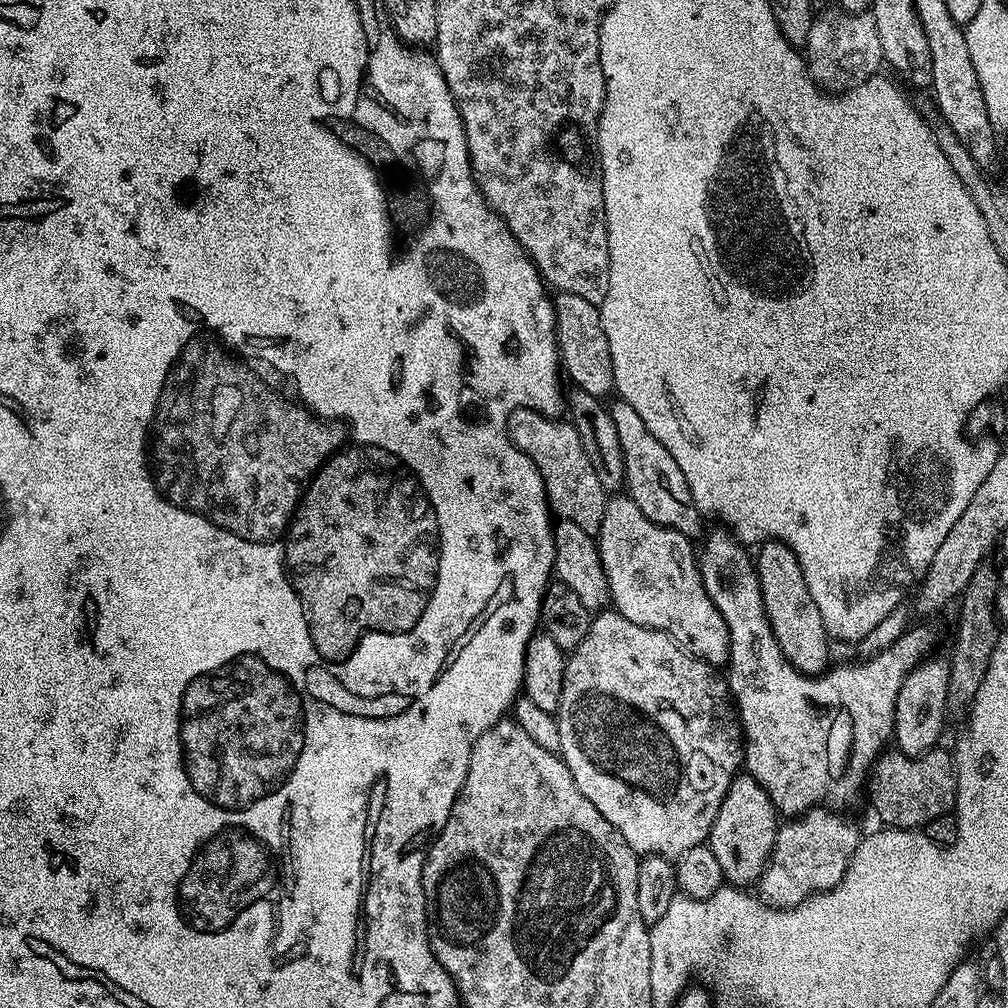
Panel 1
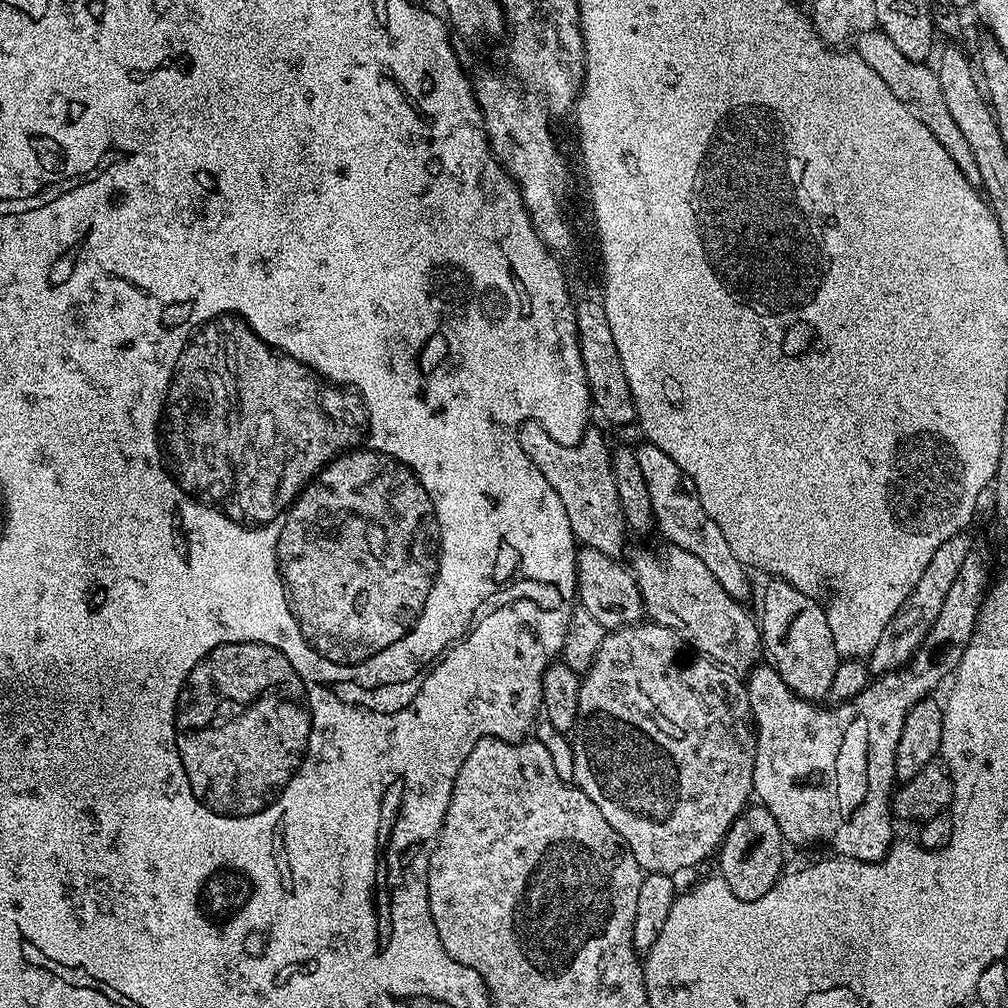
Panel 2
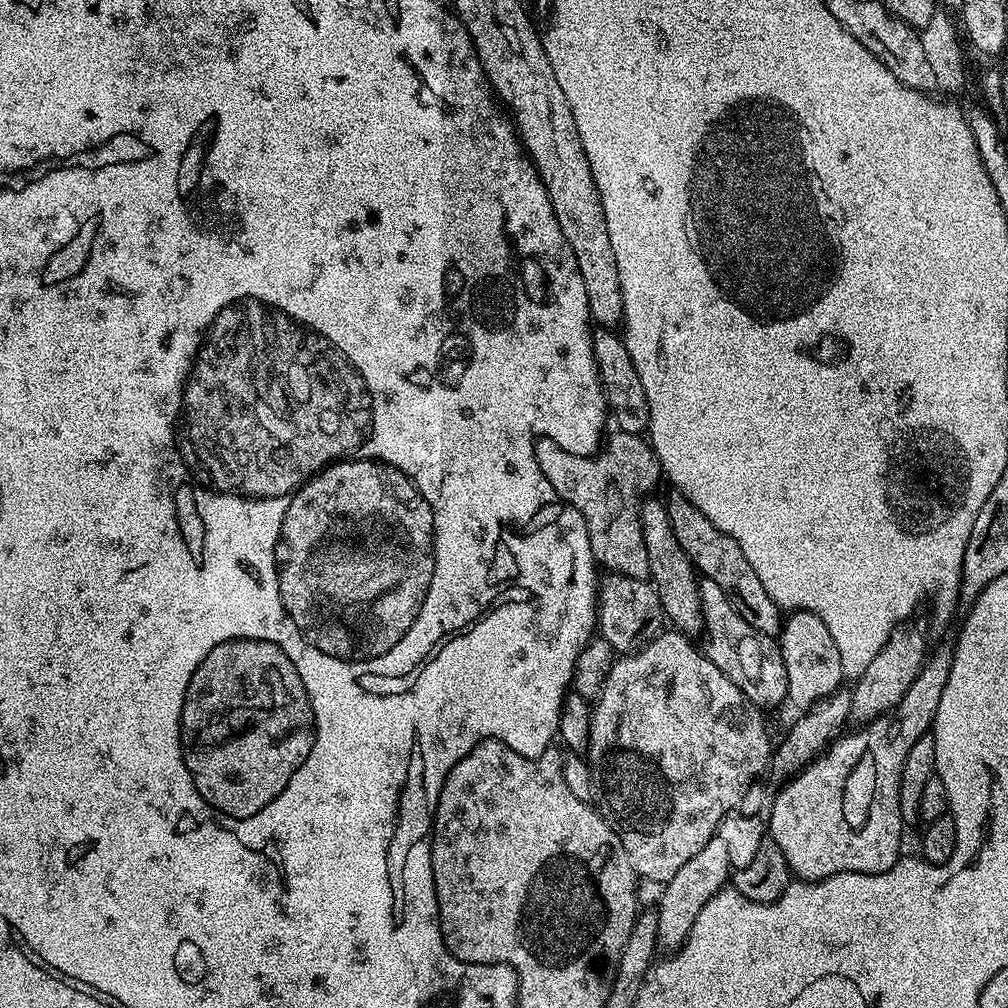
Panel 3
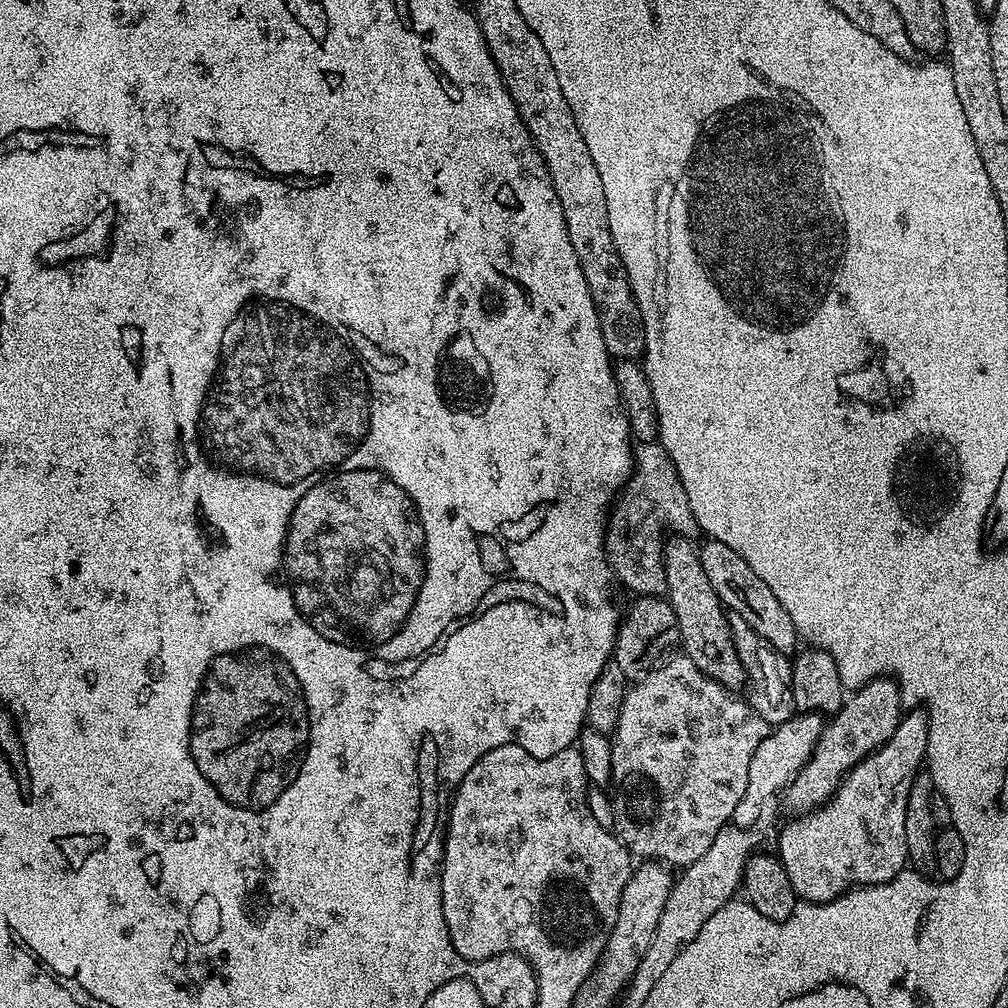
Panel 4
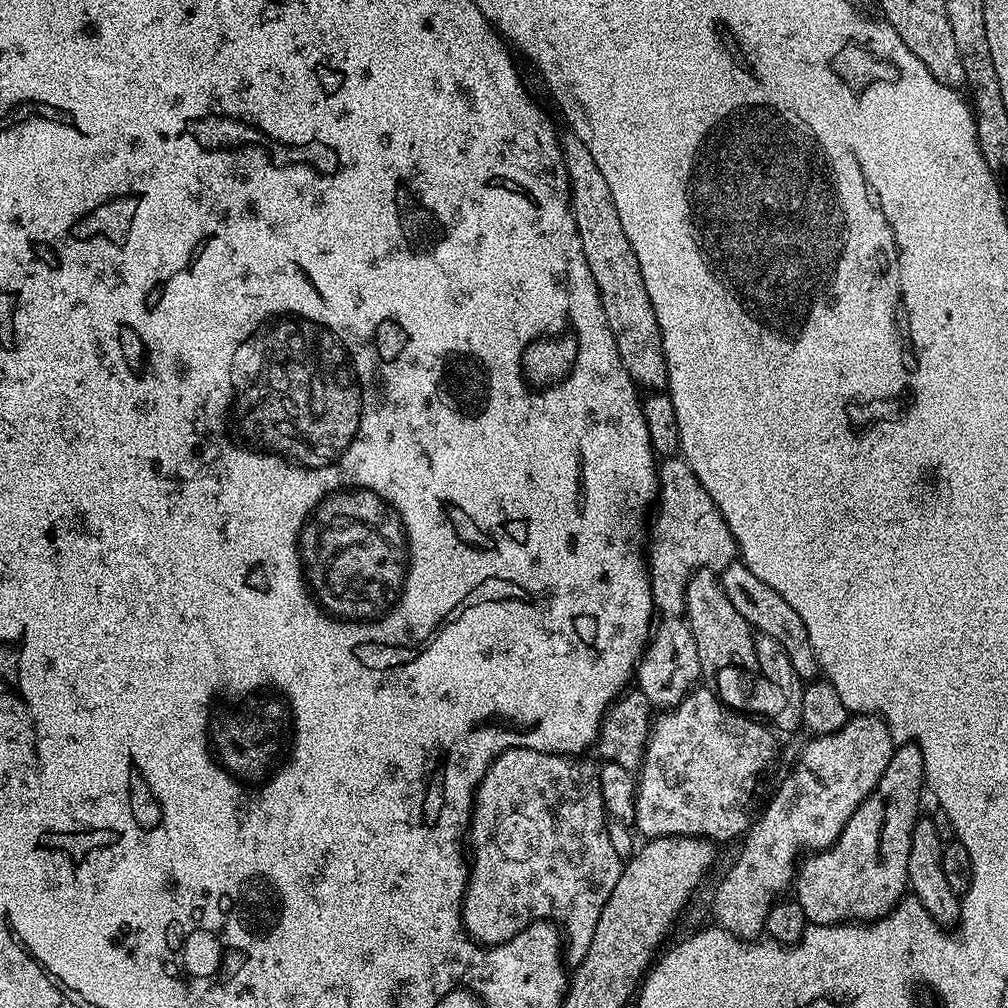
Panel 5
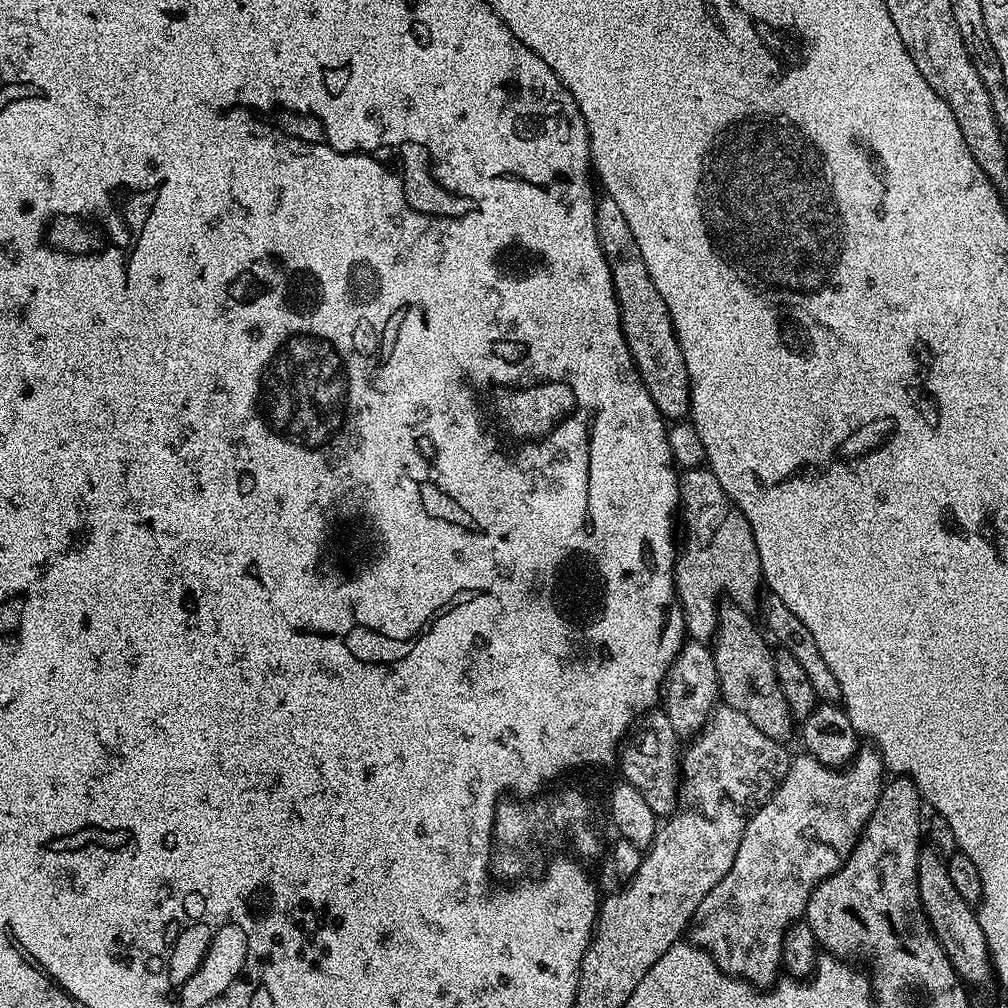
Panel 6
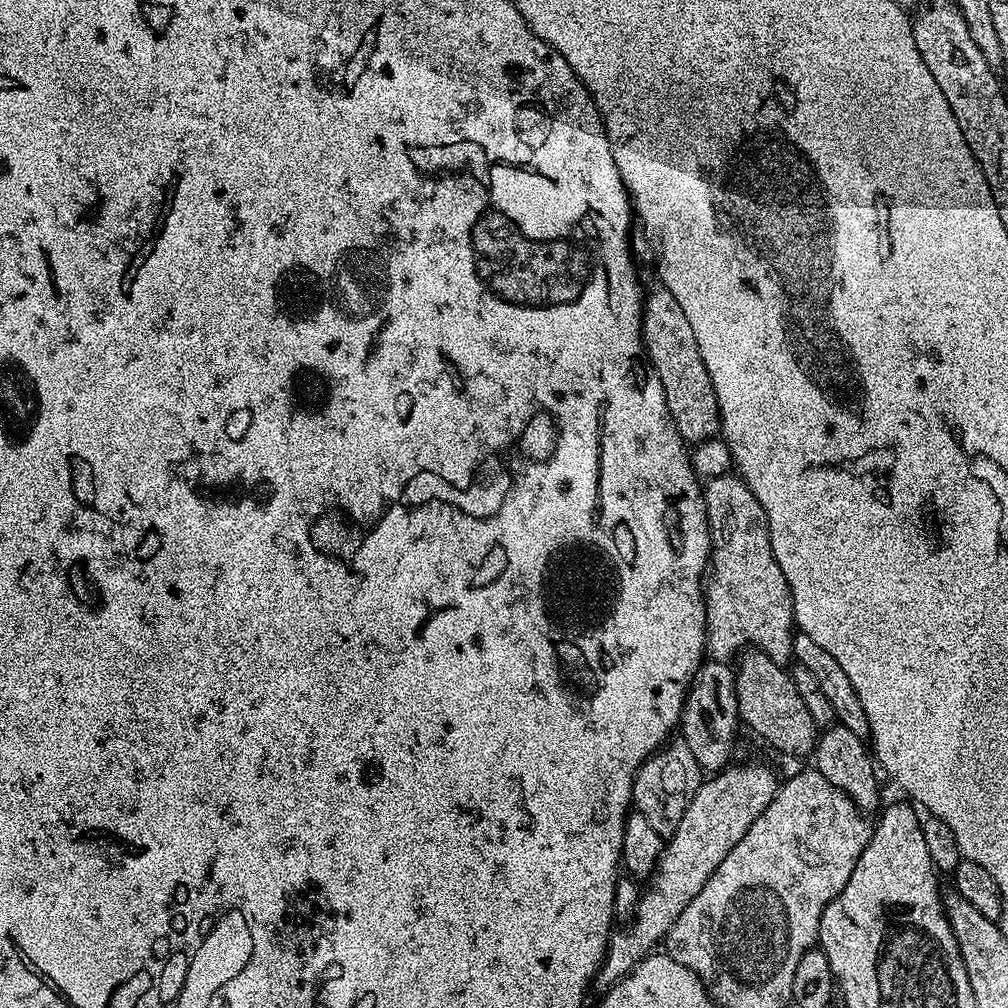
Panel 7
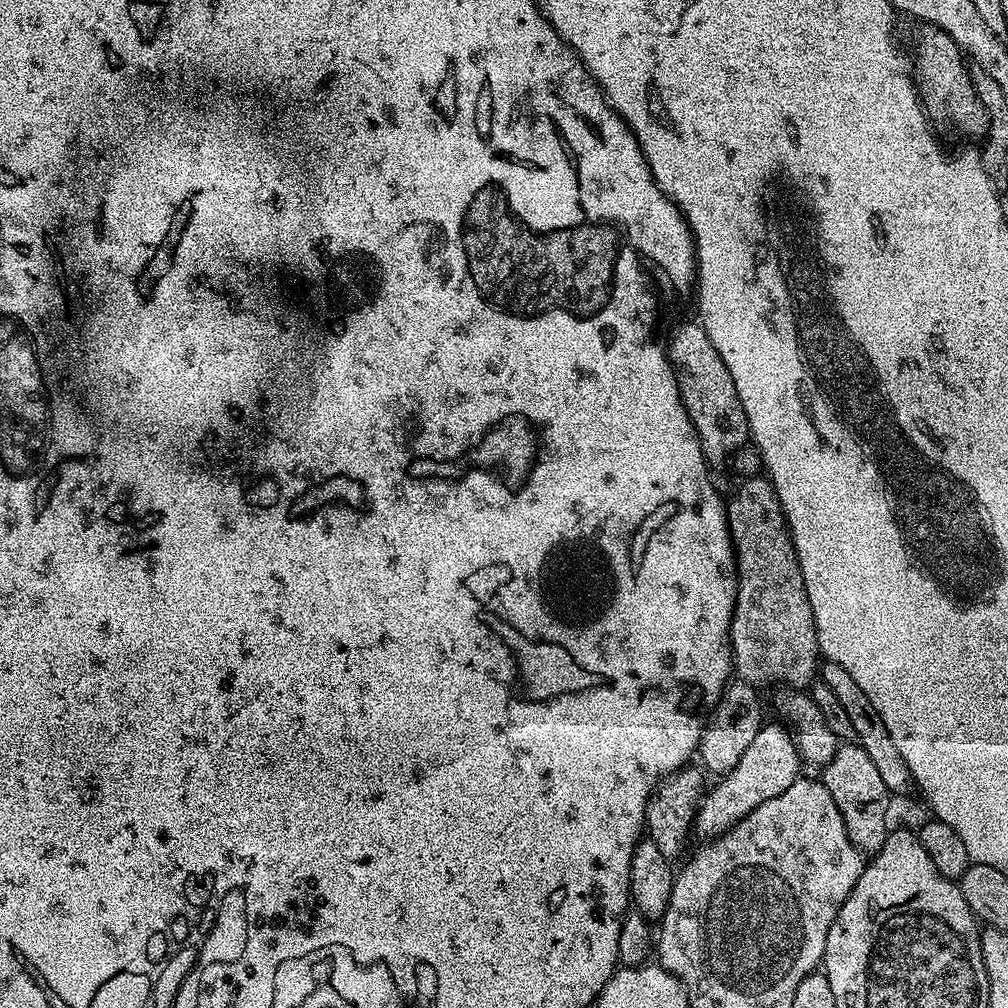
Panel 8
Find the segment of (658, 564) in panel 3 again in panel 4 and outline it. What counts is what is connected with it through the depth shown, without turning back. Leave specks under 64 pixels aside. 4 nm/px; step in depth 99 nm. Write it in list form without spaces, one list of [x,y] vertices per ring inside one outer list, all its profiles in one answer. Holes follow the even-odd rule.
[[[672,534],[663,541],[664,546],[664,569],[666,570],[666,599],[668,605],[674,610],[674,618],[678,618],[678,626],[675,631],[680,635],[680,644],[683,655],[698,666],[698,670],[706,673],[713,671],[712,664],[726,664],[736,660],[734,650],[734,638],[728,625],[728,612],[720,603],[714,586],[710,586],[710,578],[706,578],[706,570],[702,570],[700,553],[697,545],[687,536]]]

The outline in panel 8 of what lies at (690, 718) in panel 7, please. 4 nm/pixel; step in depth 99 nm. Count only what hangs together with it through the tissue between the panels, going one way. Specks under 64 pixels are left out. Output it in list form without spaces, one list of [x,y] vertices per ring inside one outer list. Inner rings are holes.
[[[736,678],[725,688],[716,707],[712,709],[705,725],[704,732],[700,735],[698,760],[709,773],[716,772],[717,777],[724,776],[734,766],[738,766],[738,758],[746,754],[746,746],[754,742],[754,734],[762,726],[760,720],[760,696],[753,685],[745,680]]]

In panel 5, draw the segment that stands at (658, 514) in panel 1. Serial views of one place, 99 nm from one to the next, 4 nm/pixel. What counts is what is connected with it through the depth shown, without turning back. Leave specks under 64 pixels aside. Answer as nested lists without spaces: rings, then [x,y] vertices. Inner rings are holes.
[[[733,562],[719,573],[720,584],[726,590],[726,598],[734,602],[734,610],[746,618],[746,622],[761,636],[774,638],[786,650],[790,658],[790,666],[794,666],[794,674],[798,674],[801,680],[811,682],[821,675],[820,663],[816,661],[814,646],[810,646],[810,634],[806,634],[806,622],[798,618],[798,610],[778,594],[762,578],[758,578],[743,562]]]

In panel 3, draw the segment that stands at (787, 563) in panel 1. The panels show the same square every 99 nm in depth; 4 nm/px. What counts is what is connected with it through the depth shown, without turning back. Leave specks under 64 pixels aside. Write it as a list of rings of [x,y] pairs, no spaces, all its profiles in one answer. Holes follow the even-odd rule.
[[[796,610],[789,616],[792,617],[783,621],[778,643],[782,662],[786,666],[787,703],[793,704],[796,710],[803,710],[840,690],[846,677],[842,670],[842,654],[838,654],[838,646],[834,643],[826,622],[822,622],[822,618],[818,618],[818,614],[813,612]]]

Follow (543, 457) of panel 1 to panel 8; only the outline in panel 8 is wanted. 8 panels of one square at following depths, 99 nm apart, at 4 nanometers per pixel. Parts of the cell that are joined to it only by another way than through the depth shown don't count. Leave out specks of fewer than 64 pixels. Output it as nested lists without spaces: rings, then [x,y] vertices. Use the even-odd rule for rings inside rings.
[[[763,475],[750,476],[739,483],[732,500],[730,496],[726,504],[728,529],[732,532],[732,545],[736,547],[736,605],[730,626],[732,666],[735,675],[747,684],[761,686],[767,680],[773,680],[776,686],[804,690],[817,679],[822,653],[816,637],[814,614],[802,582],[800,563],[788,535],[788,524],[784,521],[784,511],[772,489],[772,481]]]

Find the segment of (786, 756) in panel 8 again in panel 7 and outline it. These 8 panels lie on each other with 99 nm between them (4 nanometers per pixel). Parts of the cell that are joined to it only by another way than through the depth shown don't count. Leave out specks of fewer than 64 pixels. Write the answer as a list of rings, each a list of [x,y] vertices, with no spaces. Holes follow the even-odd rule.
[[[764,764],[729,766],[709,775],[701,783],[698,794],[694,794],[690,806],[686,806],[686,814],[682,814],[682,822],[678,822],[678,830],[667,837],[664,853],[660,855],[660,866],[650,880],[652,889],[641,891],[636,915],[631,922],[613,931],[608,941],[608,953],[596,973],[595,987],[600,987],[600,990],[611,988],[631,972],[639,960],[653,955],[655,948],[652,947],[667,937],[674,922],[678,922],[678,914],[694,902],[698,890],[706,886],[722,858],[742,842],[742,834],[746,834],[746,830],[754,826],[758,814],[774,802],[781,783],[781,777],[776,777],[775,770]]]

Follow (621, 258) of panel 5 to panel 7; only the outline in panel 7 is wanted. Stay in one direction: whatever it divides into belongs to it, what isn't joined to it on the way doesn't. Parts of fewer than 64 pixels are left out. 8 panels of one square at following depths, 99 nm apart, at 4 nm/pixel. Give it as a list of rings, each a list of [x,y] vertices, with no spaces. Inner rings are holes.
[[[656,286],[649,296],[647,293],[643,297],[640,335],[643,355],[651,364],[654,374],[658,374],[658,382],[662,382],[666,410],[670,410],[670,418],[678,434],[692,446],[713,439],[721,431],[718,398],[714,394],[710,374],[706,374],[702,354],[698,354],[694,330],[690,330],[690,322],[686,322],[682,306],[674,302],[674,294],[670,294],[668,288]]]

